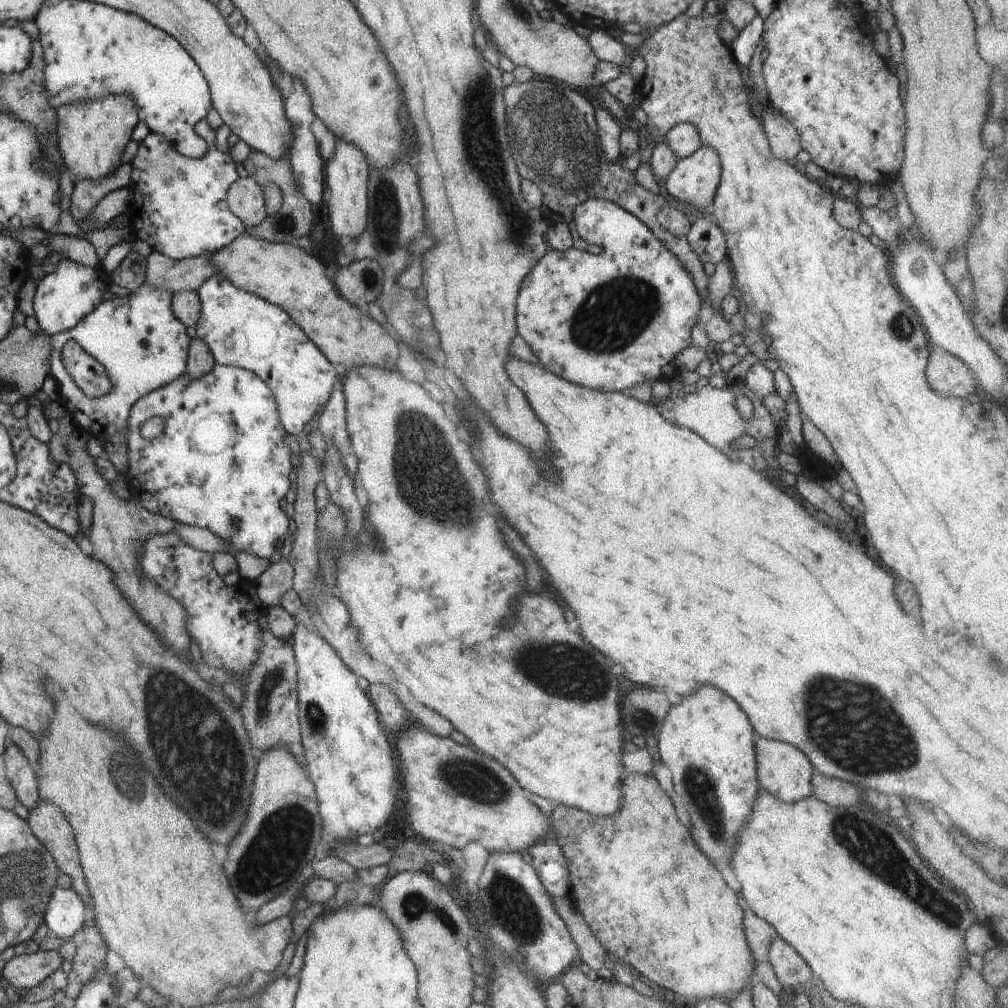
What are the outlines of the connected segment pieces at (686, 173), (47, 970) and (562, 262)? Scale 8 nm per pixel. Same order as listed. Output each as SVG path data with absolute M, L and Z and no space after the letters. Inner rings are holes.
M701 146L694 154L678 159L661 186L667 197L700 211L712 204L720 179L721 164L716 151Z
M57 950L29 955L14 955L5 962L2 978L19 990L38 986L48 975L61 968L63 962Z
M588 199L573 210L573 218L577 224L576 232L578 232L580 238L587 243L600 246L602 252L595 255L574 248L564 252L552 249L546 251L546 254L536 263L530 274L526 276L526 280L522 280L522 288L518 292L515 308L518 334L532 348L532 352L540 358L540 362L542 362L542 366L546 370L550 370L556 376L560 376L560 378L564 378L568 382L580 384L580 386L584 386L587 389L618 390L618 392L622 390L622 392L626 392L626 388L648 382L648 380L669 382L679 376L681 372L675 363L676 355L691 346L691 330L694 325L700 322L699 314L703 305L703 300L698 294L698 289L695 287L689 272L682 266L678 257L673 252L670 252L643 222L640 222L630 212L613 202L604 199Z

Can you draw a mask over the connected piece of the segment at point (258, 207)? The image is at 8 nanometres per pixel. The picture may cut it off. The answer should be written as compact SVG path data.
M238 177L228 189L227 205L248 229L256 228L267 216L263 187L252 177Z

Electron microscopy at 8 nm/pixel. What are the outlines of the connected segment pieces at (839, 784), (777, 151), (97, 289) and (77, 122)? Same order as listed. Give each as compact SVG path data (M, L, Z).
M813 769L811 776L813 795L833 807L858 804L858 792L852 783L824 776Z
M768 105L762 118L763 132L769 147L780 160L794 160L801 148L801 138L790 121Z
M62 259L54 272L44 275L37 283L33 298L33 317L47 335L53 336L67 331L104 301L104 292L109 287L107 274L100 266L85 267L73 260Z
M110 95L93 101L79 101L57 111L57 146L74 180L97 181L112 174L121 164L121 156L132 140L134 127L140 122L136 105L128 95Z

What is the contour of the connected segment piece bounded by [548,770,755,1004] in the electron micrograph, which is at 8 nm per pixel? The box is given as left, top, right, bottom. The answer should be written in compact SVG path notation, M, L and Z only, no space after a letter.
M636 770L632 774L625 775L621 782L621 793L620 808L617 812L613 812L612 815L594 816L579 808L559 804L552 810L552 814L548 816L549 826L553 829L557 845L562 849L566 857L566 866L569 869L571 884L569 898L572 901L572 906L581 912L582 918L586 920L586 924L592 930L594 938L600 942L608 953L614 956L615 960L622 962L624 968L632 966L634 970L638 970L642 976L646 976L648 980L652 980L660 988L684 996L689 1000L690 1004L698 999L704 1000L710 997L722 997L728 1003L737 996L744 986L749 986L751 989L751 978L754 977L753 970L755 969L755 960L744 932L743 920L745 912L737 902L739 894L732 892L726 886L726 882L722 880L722 874L696 848L696 844L694 844L694 840L690 836L690 830L676 818L677 814L673 800L664 792L654 775L651 773L636 773Z

